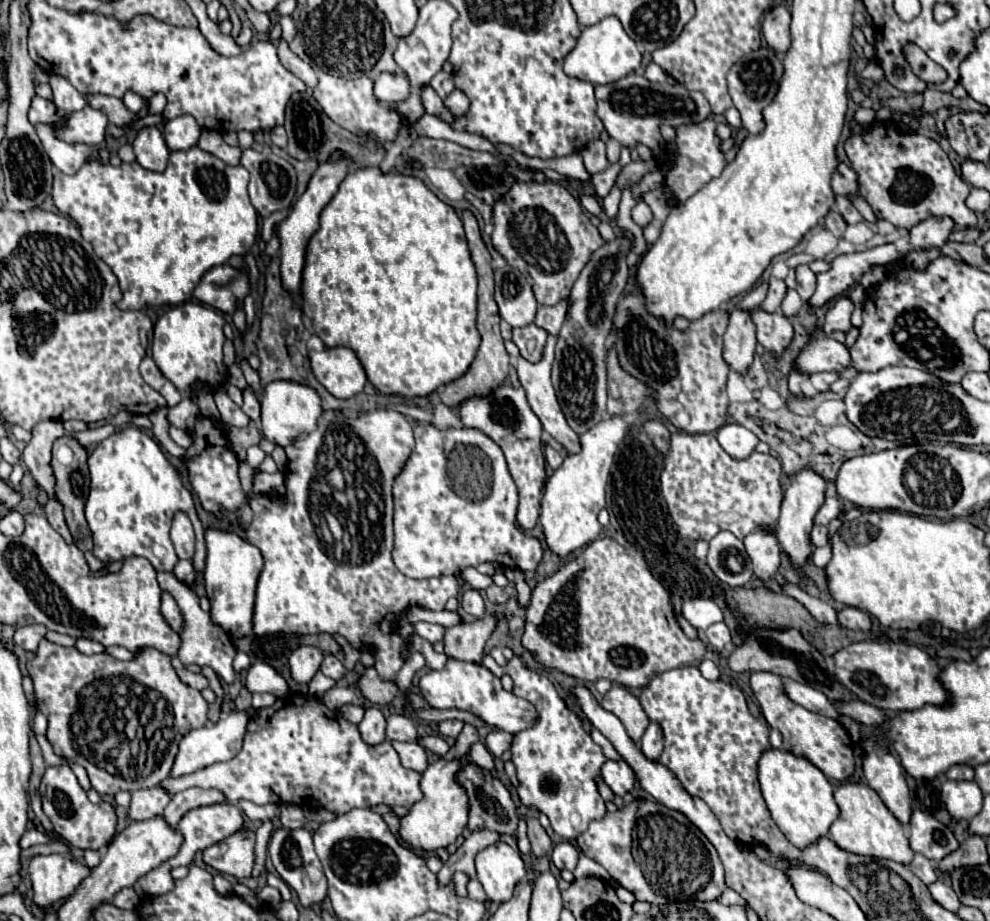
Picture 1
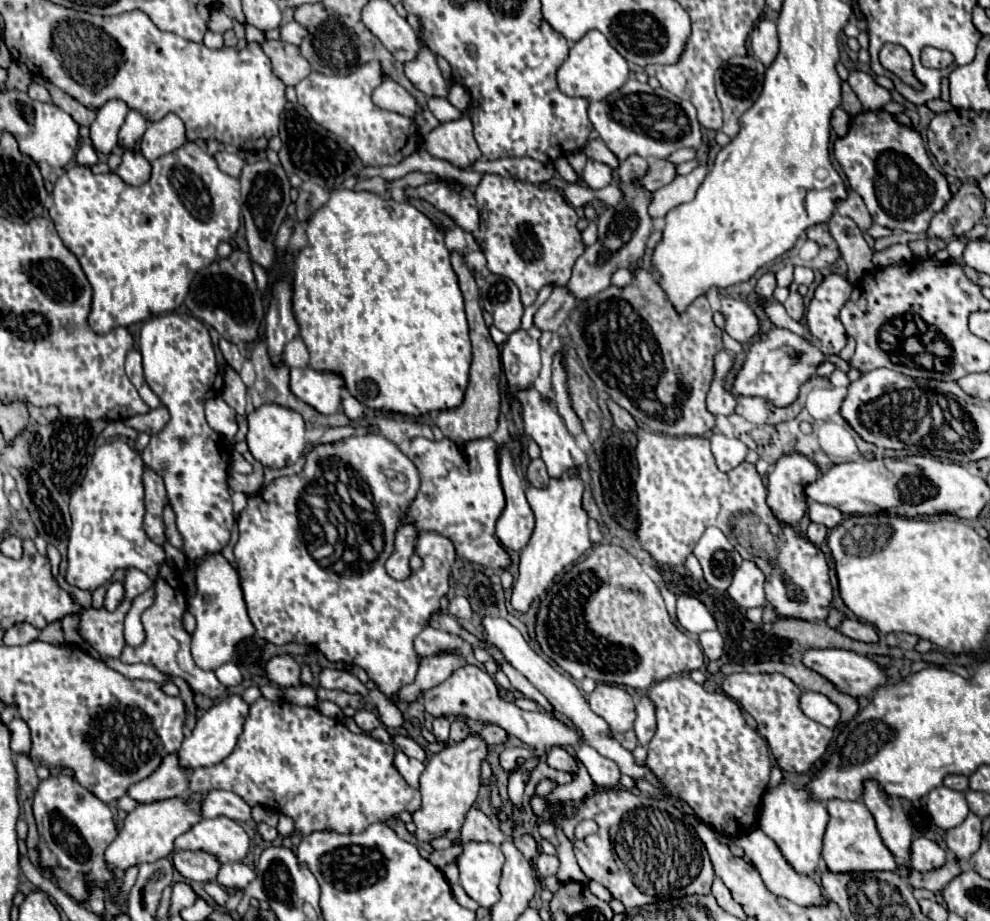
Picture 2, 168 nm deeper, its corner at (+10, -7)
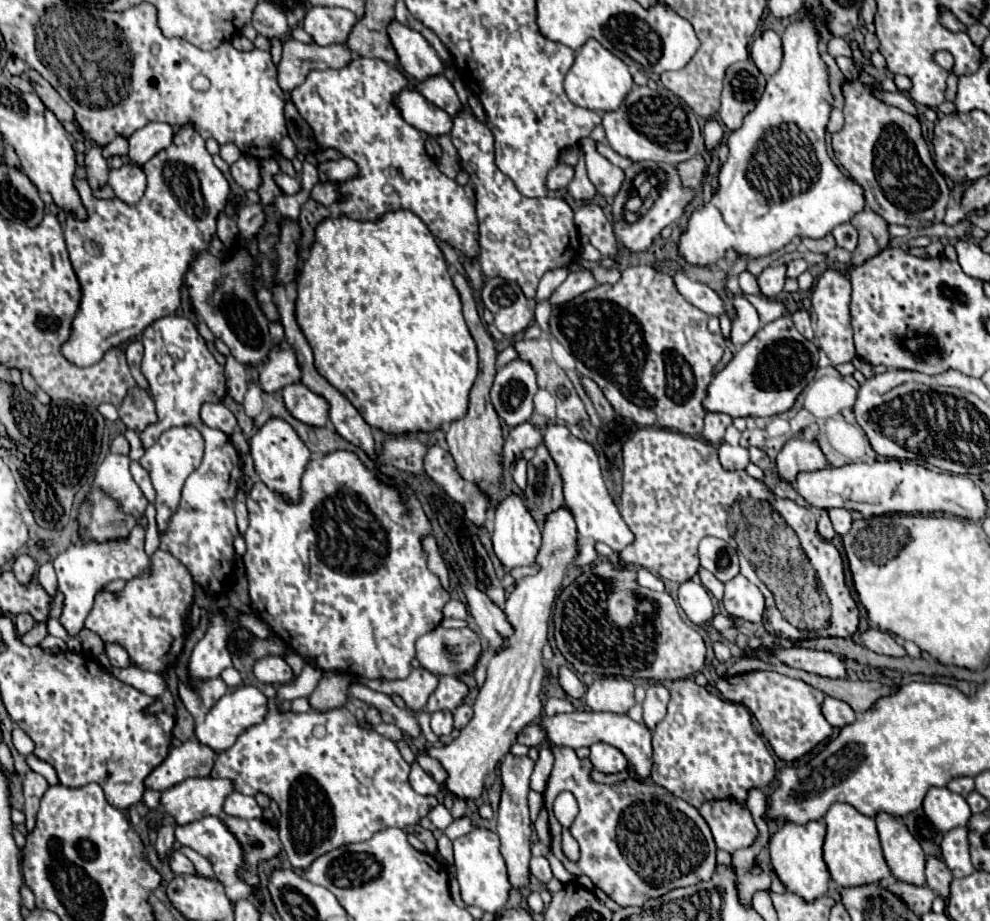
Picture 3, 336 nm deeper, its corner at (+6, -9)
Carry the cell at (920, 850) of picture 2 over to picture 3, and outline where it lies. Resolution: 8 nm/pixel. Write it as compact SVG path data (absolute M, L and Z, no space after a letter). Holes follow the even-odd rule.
M934 855L926 857L926 885L942 899L946 899L950 881L952 881L952 873L948 871L946 863L942 859L936 859Z

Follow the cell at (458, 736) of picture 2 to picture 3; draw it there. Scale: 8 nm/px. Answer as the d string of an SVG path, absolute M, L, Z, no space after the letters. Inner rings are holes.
M460 705L456 711L454 711L454 729L464 729L472 719L472 707L468 705Z

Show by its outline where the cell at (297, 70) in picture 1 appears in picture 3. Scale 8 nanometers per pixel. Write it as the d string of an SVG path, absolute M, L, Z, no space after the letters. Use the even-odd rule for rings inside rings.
M296 39L284 41L282 61L278 63L278 83L284 91L292 91L314 69L340 69L352 59L352 51L340 45L320 47L316 43L302 43Z

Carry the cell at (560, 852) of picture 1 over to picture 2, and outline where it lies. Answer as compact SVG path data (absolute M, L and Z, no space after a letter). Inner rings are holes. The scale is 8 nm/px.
M540 853L540 855L538 855L538 861L536 861L534 865L536 865L538 873L540 873L542 877L546 877L546 875L556 875L560 861L558 861L558 857L552 857L552 855L546 855L546 853Z

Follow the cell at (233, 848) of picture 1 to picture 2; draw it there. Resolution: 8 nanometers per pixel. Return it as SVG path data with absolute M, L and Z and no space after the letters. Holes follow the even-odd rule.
M174 851L174 867L176 871L190 881L214 881L220 869L216 857L208 857L208 853L192 853L192 851Z

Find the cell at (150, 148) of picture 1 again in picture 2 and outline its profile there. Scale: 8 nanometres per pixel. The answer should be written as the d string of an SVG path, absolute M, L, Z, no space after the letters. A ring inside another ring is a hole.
M124 151L122 163L114 169L114 173L132 187L144 185L150 177L150 161L144 161L144 157L140 157L140 151Z

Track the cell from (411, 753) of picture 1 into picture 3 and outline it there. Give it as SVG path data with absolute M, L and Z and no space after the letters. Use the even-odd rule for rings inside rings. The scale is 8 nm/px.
M412 763L410 785L412 785L414 791L420 793L420 795L436 795L436 793L440 791L440 785L438 785L418 763Z

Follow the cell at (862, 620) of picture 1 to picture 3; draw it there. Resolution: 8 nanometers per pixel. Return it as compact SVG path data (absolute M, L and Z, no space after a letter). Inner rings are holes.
M870 627L866 629L864 633L860 633L860 639L862 639L862 645L876 651L876 653L882 653L882 655L892 655L892 657L902 657L906 655L904 647L900 647L894 637L886 631L880 631L876 627Z

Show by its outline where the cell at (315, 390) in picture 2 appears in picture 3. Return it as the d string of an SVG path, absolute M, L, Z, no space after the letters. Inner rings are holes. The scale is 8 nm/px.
M292 383L282 389L284 403L288 411L302 423L324 427L328 423L328 403L324 403L322 395L308 391L304 383Z

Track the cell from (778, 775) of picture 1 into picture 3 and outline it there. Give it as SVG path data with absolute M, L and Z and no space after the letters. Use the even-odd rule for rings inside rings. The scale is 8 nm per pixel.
M822 819L808 821L806 825L782 821L778 825L778 831L770 839L770 863L774 873L786 885L788 891L804 897L806 901L822 897L828 889L830 873L822 857L824 835L826 835L826 823Z

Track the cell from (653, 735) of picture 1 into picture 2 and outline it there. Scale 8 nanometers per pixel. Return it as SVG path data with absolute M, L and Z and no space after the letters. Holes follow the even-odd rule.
M642 695L638 705L636 705L636 721L634 721L634 731L638 735L638 741L642 745L646 745L654 731L656 731L656 715L654 715L656 707L654 701L648 695Z

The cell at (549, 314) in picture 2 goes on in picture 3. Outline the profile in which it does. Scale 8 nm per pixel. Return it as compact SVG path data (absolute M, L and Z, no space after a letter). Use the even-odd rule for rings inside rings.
M588 271L568 273L566 281L552 293L550 303L552 303L552 307L558 307L560 303L568 303L576 295L582 295L584 291L590 291L592 287L596 287L596 279Z

